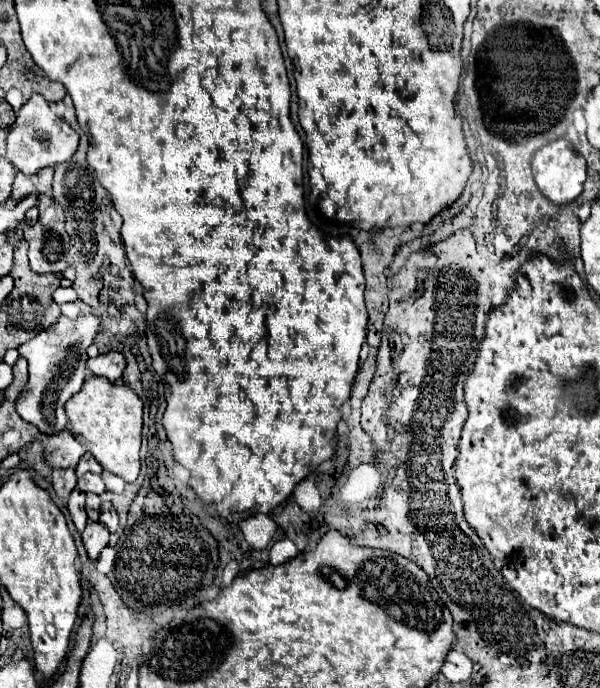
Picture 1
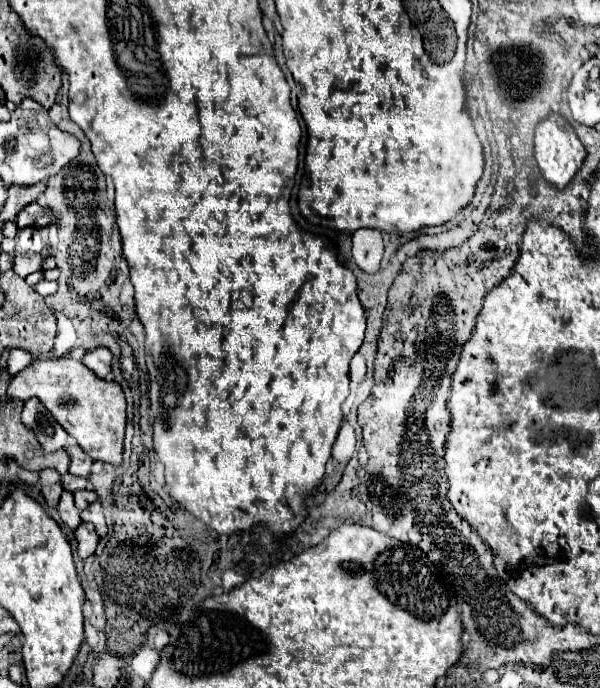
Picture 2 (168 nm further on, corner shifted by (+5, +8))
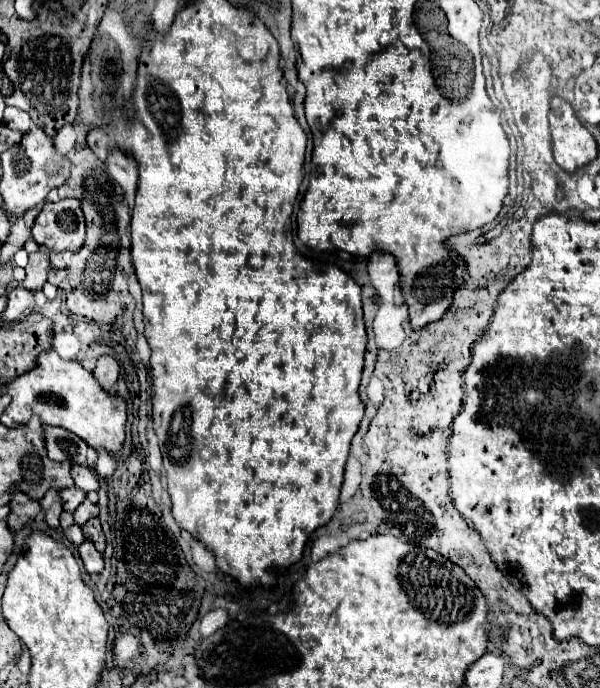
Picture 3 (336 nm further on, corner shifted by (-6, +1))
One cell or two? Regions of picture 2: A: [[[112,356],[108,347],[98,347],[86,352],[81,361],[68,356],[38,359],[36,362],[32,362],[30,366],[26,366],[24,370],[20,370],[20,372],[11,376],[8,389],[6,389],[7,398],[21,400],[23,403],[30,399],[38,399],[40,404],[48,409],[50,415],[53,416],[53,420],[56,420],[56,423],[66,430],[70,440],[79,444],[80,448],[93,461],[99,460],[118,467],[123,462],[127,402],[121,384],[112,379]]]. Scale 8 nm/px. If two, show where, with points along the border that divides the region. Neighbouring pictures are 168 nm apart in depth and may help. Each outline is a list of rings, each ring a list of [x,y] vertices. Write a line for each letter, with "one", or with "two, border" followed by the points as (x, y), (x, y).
A: two, border (81, 360), (99, 377), (111, 378)

